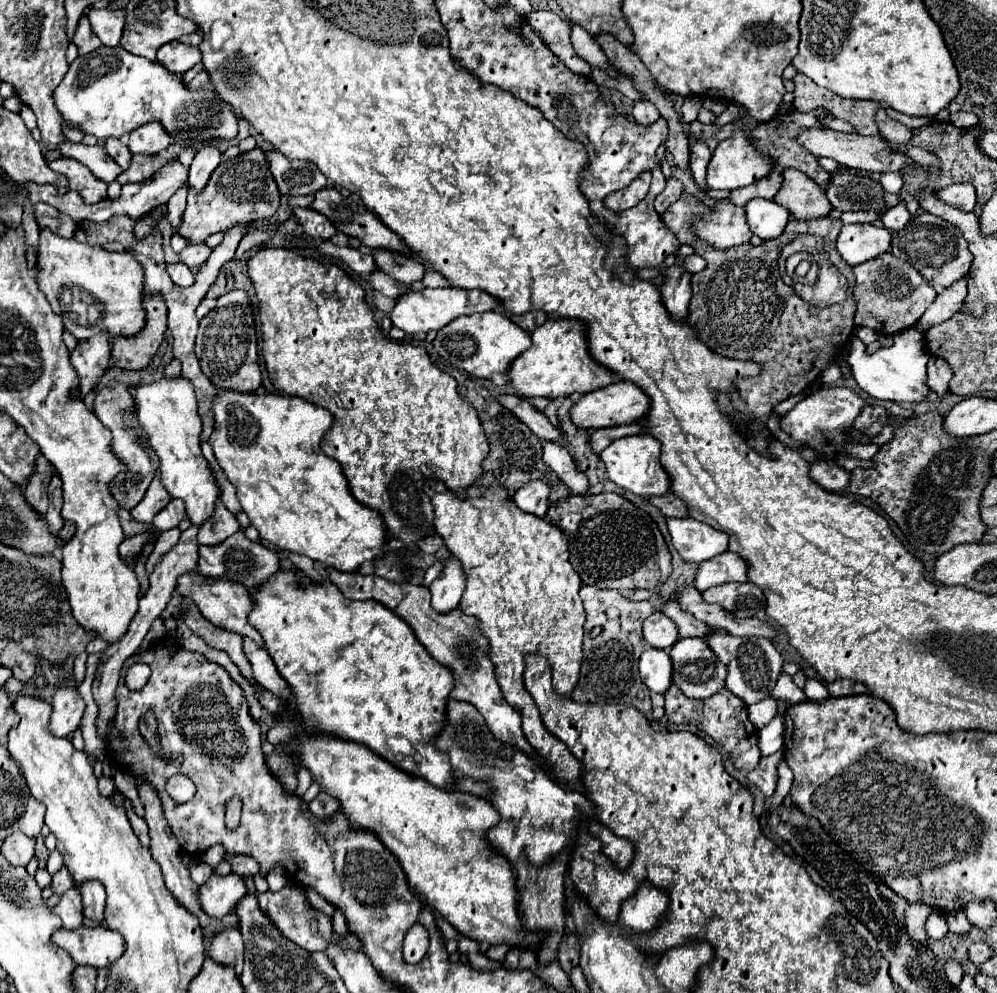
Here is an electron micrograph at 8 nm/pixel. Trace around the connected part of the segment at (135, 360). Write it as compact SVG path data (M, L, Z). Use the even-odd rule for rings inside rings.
M145 295L143 305L147 309L147 325L143 327L143 331L137 337L115 337L111 343L111 357L115 361L115 367L145 369L153 361L165 337L167 331L165 301L159 295L155 297Z

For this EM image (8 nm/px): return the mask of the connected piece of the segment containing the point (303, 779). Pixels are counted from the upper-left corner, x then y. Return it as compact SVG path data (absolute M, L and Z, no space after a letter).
M299 767L297 781L299 781L299 785L297 785L297 789L295 789L293 793L295 793L295 797L303 797L303 793L305 793L305 791L309 789L309 785L311 785L311 775L309 775L309 771L303 769L303 767Z

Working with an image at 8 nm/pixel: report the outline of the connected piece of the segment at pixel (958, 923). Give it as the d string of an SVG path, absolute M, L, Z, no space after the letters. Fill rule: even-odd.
M963 911L949 913L947 915L947 925L949 925L949 931L955 933L955 935L967 935L969 929L971 929L971 923L967 921L967 917L965 917Z

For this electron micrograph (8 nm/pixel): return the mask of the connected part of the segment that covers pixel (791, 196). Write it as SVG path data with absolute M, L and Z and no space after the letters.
M785 169L783 189L775 195L775 203L789 209L789 213L799 221L821 219L831 213L831 203L825 199L823 187L811 181L805 173L797 169Z

